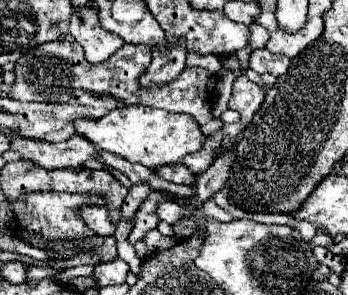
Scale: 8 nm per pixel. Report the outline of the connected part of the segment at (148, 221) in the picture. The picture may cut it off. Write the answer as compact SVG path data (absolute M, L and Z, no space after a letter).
M151 191L147 200L141 204L141 208L137 210L137 216L135 216L135 224L133 224L133 230L129 234L129 242L135 244L137 240L145 238L145 234L153 228L157 228L159 224L159 218L153 214L153 210L157 210L157 202L161 202L165 199L167 194L163 191Z

